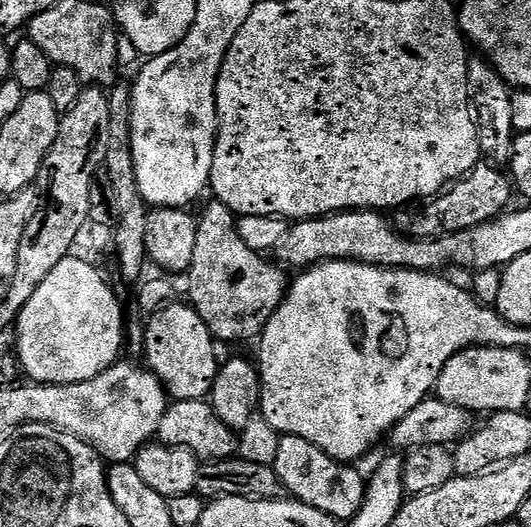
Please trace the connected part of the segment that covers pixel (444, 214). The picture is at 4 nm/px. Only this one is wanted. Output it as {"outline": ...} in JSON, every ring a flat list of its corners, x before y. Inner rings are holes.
{"outline":[[481,161,462,179,456,179,438,197,432,198,426,205,420,206,423,207,420,211,411,211,415,209,396,210,393,215,393,222,397,230,414,239,439,239,443,235,452,235,458,231,473,229,477,225,488,223,491,219,498,219,512,206,511,191,513,195,513,183,508,172,490,162]]}

